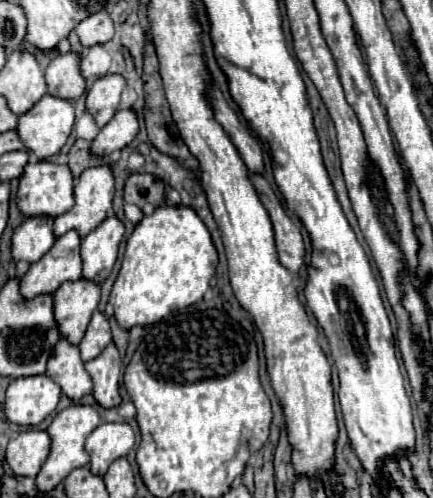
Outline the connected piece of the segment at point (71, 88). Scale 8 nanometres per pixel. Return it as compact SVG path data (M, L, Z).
M75 51L57 55L47 71L47 91L63 99L77 99L85 93L85 77L81 75L81 57Z

